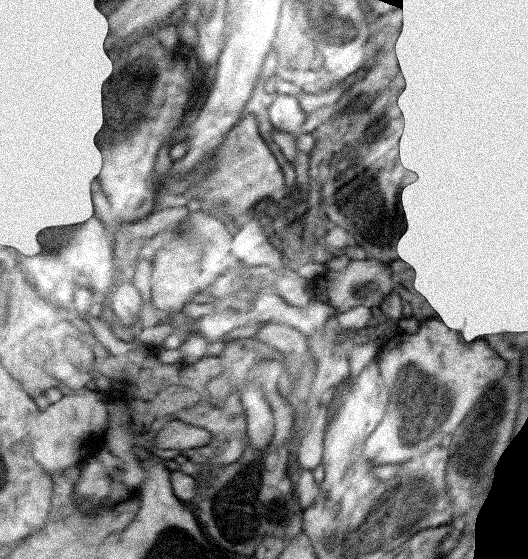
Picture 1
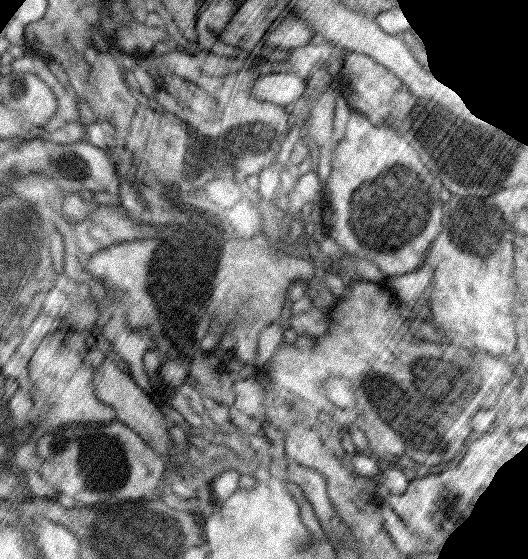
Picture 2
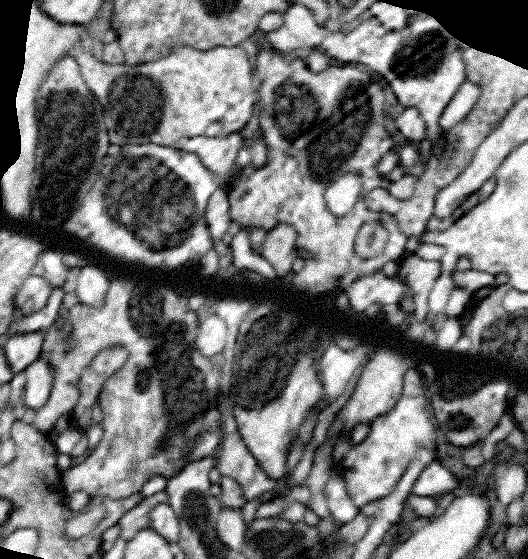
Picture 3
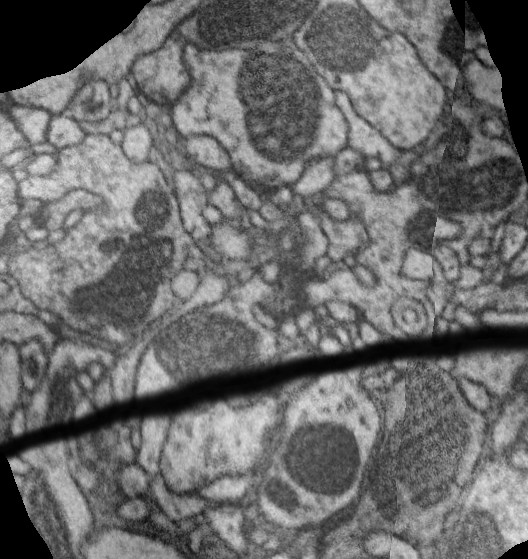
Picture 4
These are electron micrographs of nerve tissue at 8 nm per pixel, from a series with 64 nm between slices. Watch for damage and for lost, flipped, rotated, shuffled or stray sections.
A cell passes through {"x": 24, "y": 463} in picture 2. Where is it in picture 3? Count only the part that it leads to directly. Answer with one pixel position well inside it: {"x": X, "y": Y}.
{"x": 472, "y": 457}

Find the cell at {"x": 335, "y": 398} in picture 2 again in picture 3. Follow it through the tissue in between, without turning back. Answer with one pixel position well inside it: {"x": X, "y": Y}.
{"x": 340, "y": 200}

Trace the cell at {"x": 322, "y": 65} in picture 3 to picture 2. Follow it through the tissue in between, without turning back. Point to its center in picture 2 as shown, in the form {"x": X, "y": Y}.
{"x": 483, "y": 420}

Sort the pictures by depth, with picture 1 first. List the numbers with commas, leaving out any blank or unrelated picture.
1, 4, 3, 2

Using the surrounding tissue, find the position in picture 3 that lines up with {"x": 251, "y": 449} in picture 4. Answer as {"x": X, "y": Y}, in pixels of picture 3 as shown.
{"x": 417, "y": 417}

